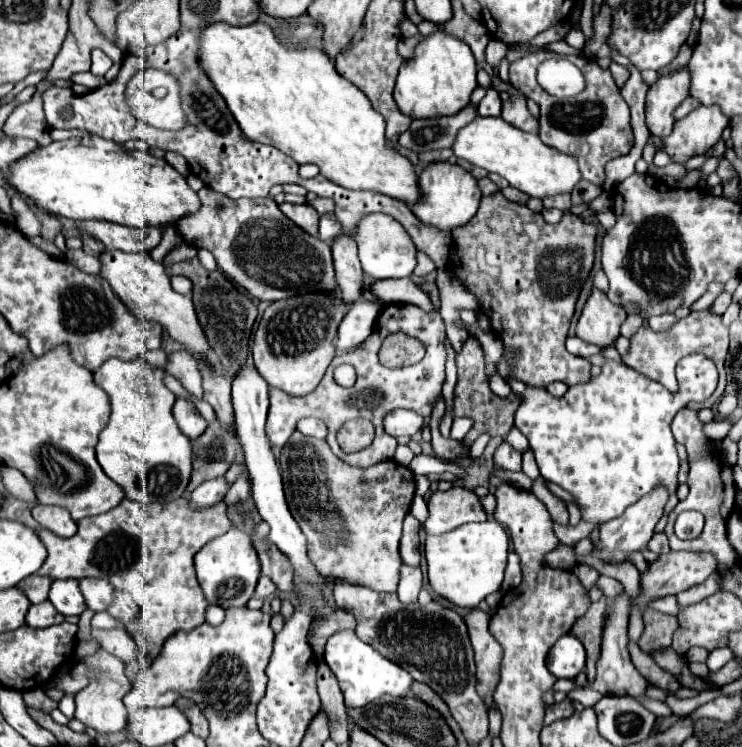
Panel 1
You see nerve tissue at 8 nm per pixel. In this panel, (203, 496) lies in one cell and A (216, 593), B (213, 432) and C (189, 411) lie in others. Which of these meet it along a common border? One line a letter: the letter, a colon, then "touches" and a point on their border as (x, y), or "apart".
A: apart
B: touches (205, 481)
C: apart

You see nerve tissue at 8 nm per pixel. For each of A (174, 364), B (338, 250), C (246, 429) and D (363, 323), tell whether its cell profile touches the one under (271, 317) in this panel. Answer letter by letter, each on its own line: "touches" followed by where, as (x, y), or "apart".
A: apart
B: touches (343, 298)
C: touches (259, 372)
D: touches (337, 329)

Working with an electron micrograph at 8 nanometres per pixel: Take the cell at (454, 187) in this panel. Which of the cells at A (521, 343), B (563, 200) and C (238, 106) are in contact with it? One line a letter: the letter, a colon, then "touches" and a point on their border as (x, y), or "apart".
A: touches (472, 217)
B: apart
C: touches (419, 189)

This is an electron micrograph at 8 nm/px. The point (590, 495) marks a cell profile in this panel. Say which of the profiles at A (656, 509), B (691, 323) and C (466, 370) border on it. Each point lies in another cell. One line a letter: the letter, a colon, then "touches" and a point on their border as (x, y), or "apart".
A: touches (636, 501)
B: touches (649, 377)
C: touches (517, 406)

